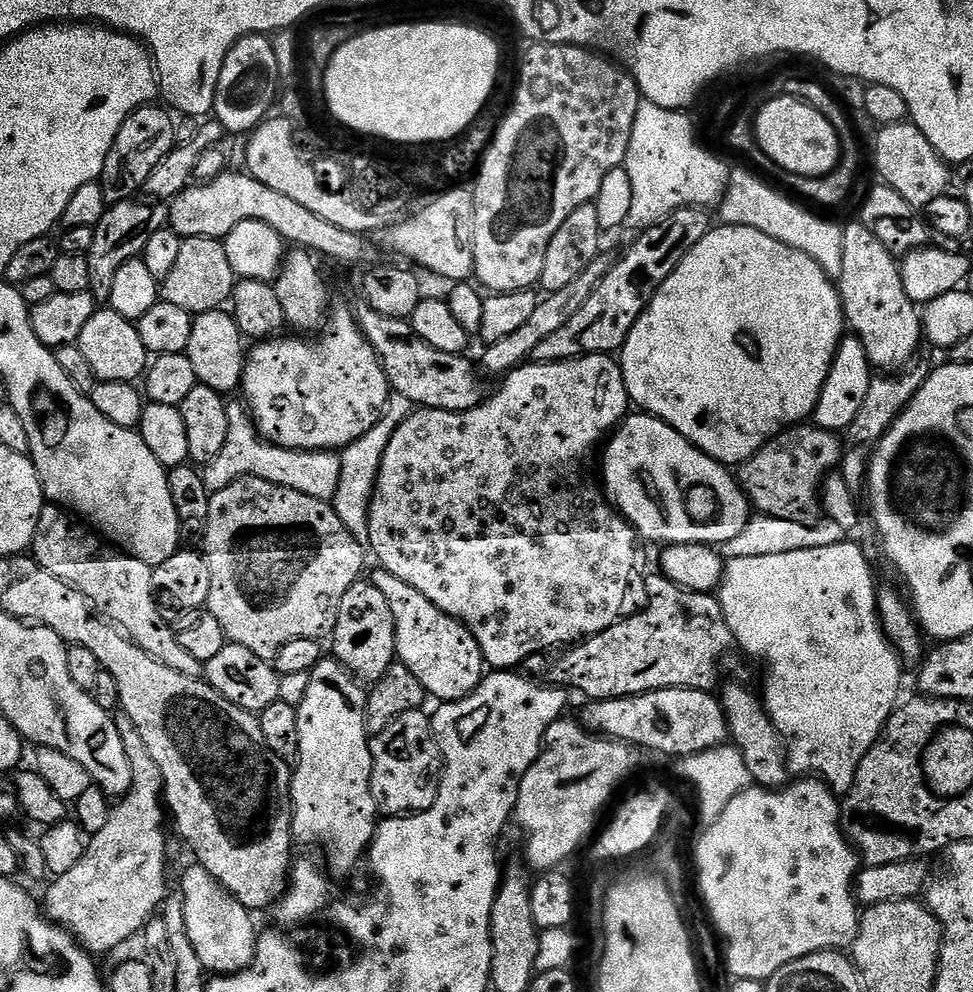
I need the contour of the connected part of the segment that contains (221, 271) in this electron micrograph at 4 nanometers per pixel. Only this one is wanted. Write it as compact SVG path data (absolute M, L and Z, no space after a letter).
M183 238L182 251L179 252L174 267L164 280L159 281L160 300L170 302L170 306L179 306L193 318L207 312L218 312L231 301L237 279L234 266L230 266L230 257L226 255L223 240Z

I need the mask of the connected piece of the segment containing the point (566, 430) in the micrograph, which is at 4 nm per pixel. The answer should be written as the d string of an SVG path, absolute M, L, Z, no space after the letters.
M608 354L580 356L576 360L549 364L525 362L507 373L502 383L504 385L477 408L465 412L416 408L394 430L382 456L369 506L369 549L371 555L373 553L380 559L379 567L394 574L394 578L402 578L406 586L414 586L418 594L430 598L430 602L450 618L461 620L470 634L474 634L489 669L516 670L524 660L547 653L547 648L556 648L559 644L568 646L583 636L592 637L621 619L623 612L620 611L628 600L628 583L636 564L638 537L636 529L609 504L597 477L595 480L588 473L592 455L595 452L597 455L601 445L624 423L630 412L626 382L619 363Z

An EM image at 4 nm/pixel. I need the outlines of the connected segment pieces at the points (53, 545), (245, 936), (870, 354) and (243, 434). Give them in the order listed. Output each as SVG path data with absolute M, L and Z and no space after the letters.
M48 502L38 518L30 555L54 578L74 585L88 597L99 615L123 629L128 639L146 650L146 654L154 657L157 664L178 670L178 674L199 677L202 661L178 646L173 625L164 621L165 613L156 603L156 594L152 590L153 565L138 562L138 558L127 554L96 556L96 552L104 547L105 541L91 527L73 518L65 509Z
M195 862L189 864L178 888L179 895L184 897L186 934L190 934L190 942L194 942L194 950L209 973L241 972L248 967L256 953L258 927L252 921L253 913L225 890L213 878L210 870Z
M859 222L848 224L844 228L844 233L839 233L838 242L842 246L842 274L838 278L838 287L840 290L840 301L844 307L844 319L847 327L850 329L851 335L855 336L860 342L861 348L864 349L869 365L876 370L904 370L909 367L917 359L916 351L922 345L922 316L918 311L917 305L913 304L912 299L906 294L906 286L902 286L902 274L900 273L900 264L897 257L890 254L890 250L886 250L886 246L882 246L882 242L878 242L878 238L874 238L874 234L870 234L870 230L866 230L866 226Z
M243 403L228 404L226 422L226 446L222 446L222 454L218 454L218 458L214 458L202 468L208 492L226 490L230 482L240 480L243 476L253 476L266 482L274 482L278 486L286 486L290 490L298 490L302 494L310 494L310 498L331 501L338 489L340 468L340 457L335 451L295 452L292 448L280 448L271 444L260 435L255 422L252 421L251 412Z

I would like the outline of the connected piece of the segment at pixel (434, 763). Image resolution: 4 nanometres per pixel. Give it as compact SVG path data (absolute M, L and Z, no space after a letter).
M427 711L402 714L382 734L371 737L372 793L376 807L385 817L407 816L430 810L438 798L442 757L432 737L432 722Z

